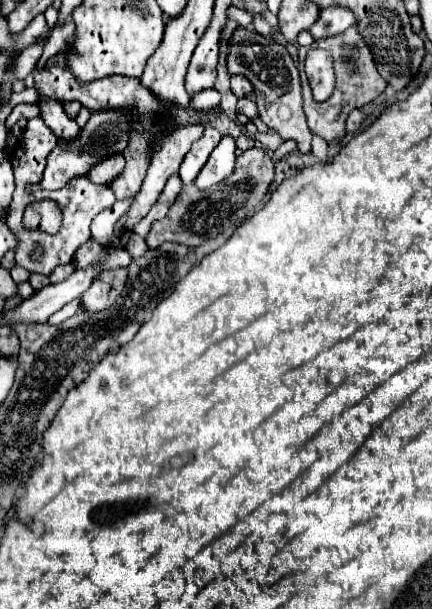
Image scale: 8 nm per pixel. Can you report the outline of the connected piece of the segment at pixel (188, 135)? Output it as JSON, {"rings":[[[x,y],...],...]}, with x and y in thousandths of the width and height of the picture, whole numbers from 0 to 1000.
{"rings":[[[428,205],[428,209],[410,209],[410,212],[377,232],[373,245],[368,245],[368,248],[354,255],[354,261],[350,261],[350,271],[345,271],[345,281],[340,281],[340,291],[336,291],[336,297],[331,297],[326,314],[317,317],[317,323],[313,323],[313,330],[303,333],[299,346],[266,366],[266,386],[262,386],[262,396],[257,396],[248,406],[294,406],[294,399],[299,399],[294,389],[308,383],[308,373],[345,350],[345,343],[354,340],[354,333],[368,327],[368,320],[373,320],[373,314],[377,314],[387,294],[391,294],[400,284],[414,281],[414,271],[419,271],[419,264],[424,264],[424,255],[442,245],[447,232],[456,232],[461,222],[470,222],[470,209],[465,209],[465,205]]]}

